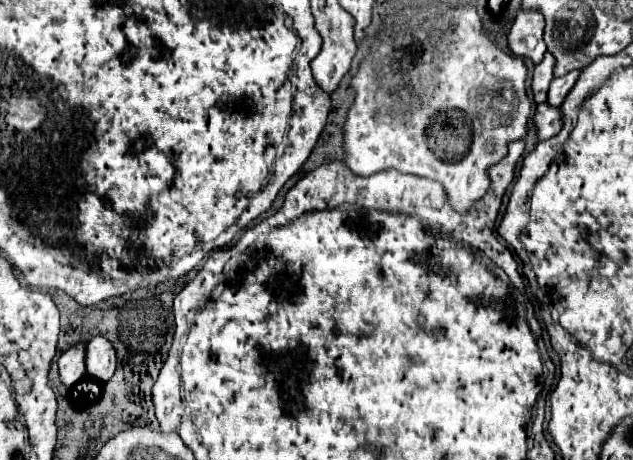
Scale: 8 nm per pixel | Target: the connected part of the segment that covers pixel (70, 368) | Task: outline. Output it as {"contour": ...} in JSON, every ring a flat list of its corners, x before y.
{"contour":[[76,345,68,351,64,351,58,359,58,373,60,373,60,381,64,387,72,387,76,385,84,375,84,345]]}

